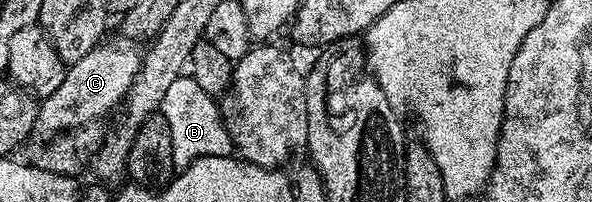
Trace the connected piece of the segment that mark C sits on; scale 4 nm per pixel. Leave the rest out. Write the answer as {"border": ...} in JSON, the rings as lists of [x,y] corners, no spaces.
{"border":[[[128,35],[110,36],[96,45],[79,63],[68,66],[63,83],[53,94],[47,95],[37,106],[36,136],[52,139],[59,133],[79,129],[82,125],[100,122],[104,113],[120,106],[128,93],[135,75],[141,70],[142,50],[137,50],[138,42]]]}

